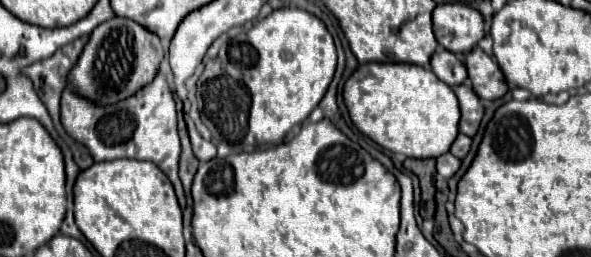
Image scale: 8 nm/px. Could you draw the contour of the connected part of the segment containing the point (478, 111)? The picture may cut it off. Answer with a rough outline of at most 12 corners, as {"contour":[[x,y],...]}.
{"contour":[[466,81],[454,87],[460,101],[460,133],[474,137],[484,105]]}

